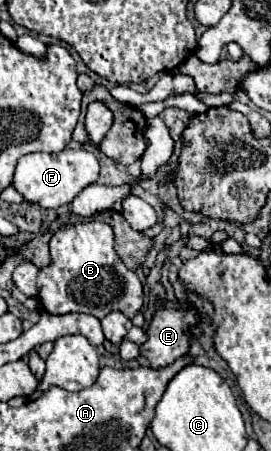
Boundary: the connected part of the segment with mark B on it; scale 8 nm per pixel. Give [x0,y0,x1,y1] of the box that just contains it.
[38,222,144,318]

